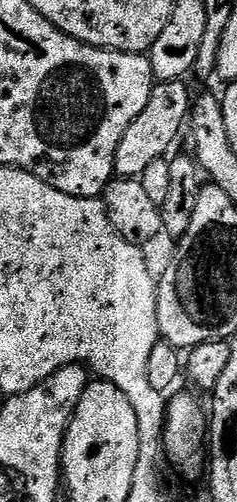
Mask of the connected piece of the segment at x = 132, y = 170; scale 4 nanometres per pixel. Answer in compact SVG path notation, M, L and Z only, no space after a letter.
M185 81L176 82L158 82L153 92L150 93L148 104L144 104L144 112L140 112L140 116L136 116L136 120L132 120L132 124L128 124L128 132L124 132L124 140L120 140L120 148L116 148L116 164L114 165L115 175L119 179L141 179L144 168L148 168L148 164L152 164L156 160L166 158L170 153L170 145L178 138L178 133L183 133L184 127L187 125L190 109L192 105L192 95L186 87Z

